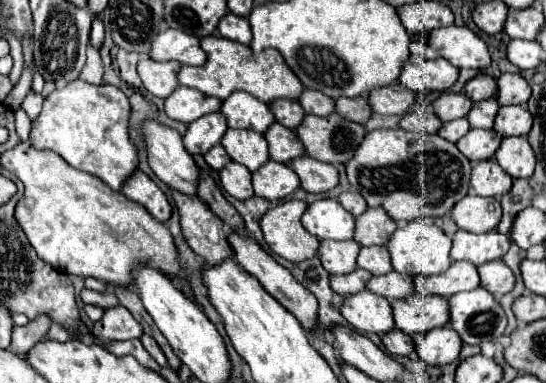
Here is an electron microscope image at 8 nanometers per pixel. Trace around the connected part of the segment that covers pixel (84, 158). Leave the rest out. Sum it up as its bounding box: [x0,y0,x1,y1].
[30,80,138,190]

